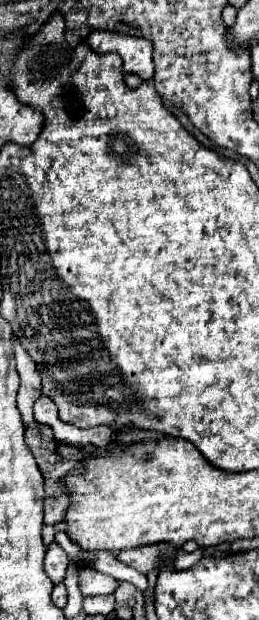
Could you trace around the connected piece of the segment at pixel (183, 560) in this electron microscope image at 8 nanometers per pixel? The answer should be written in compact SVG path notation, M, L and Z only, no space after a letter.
M179 548L179 550L177 550L177 558L173 560L173 564L175 564L179 570L183 570L183 568L191 568L191 566L197 564L201 558L203 558L203 548L197 548L197 550L191 552L191 554L187 554L187 552L183 552L183 550Z

